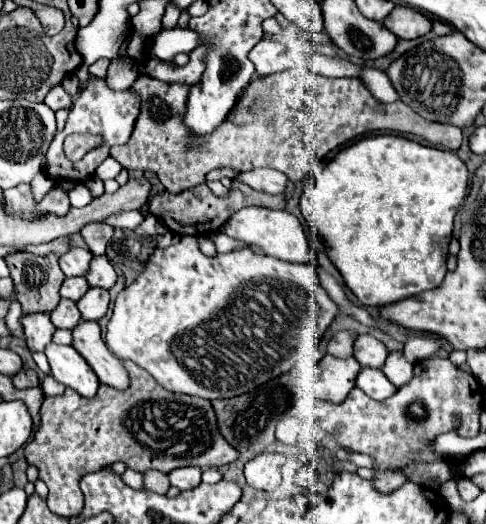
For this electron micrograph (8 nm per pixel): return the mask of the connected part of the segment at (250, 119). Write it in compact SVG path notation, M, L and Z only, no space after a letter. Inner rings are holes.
M285 70L253 80L227 120L198 141L183 128L189 90L189 84L169 84L139 74L131 92L141 98L141 112L129 140L121 146L111 146L111 156L123 164L123 168L151 170L159 176L163 186L175 194L205 182L205 174L215 168L247 172L269 166L283 172L291 182L297 182L311 172L313 160L319 164L337 146L379 130L415 134L445 150L457 150L461 146L461 130L457 126L429 122L401 100L383 104L369 92L361 78L327 78L311 70Z

